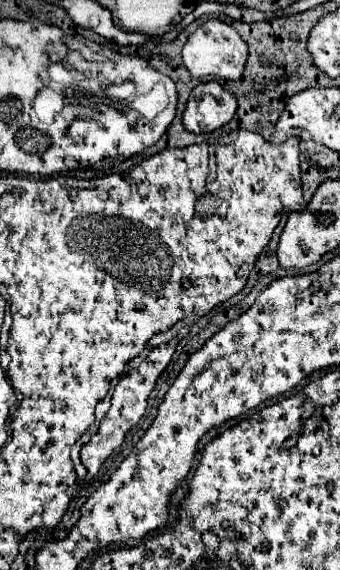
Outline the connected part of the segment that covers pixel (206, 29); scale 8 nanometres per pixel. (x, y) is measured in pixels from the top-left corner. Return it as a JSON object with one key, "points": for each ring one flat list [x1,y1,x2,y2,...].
{"points":[[209,19,197,31,187,39,183,47,183,65,191,71,195,77,205,77,205,75,215,75,221,79,241,79,245,63,247,63,247,43,239,37,239,33,219,21,219,19]]}

